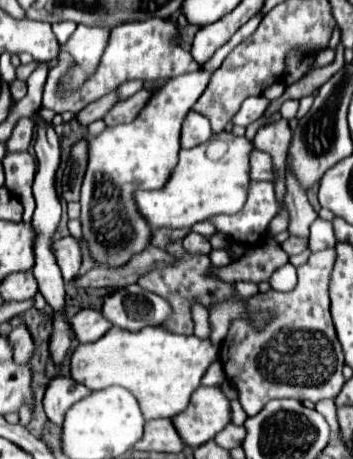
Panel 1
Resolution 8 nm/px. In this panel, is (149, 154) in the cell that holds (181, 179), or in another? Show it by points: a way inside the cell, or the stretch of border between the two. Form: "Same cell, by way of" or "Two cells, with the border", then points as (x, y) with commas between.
Two cells, with the border (135, 193), (137, 190), (162, 190), (166, 186), (167, 180), (170, 180), (178, 164), (181, 149)

